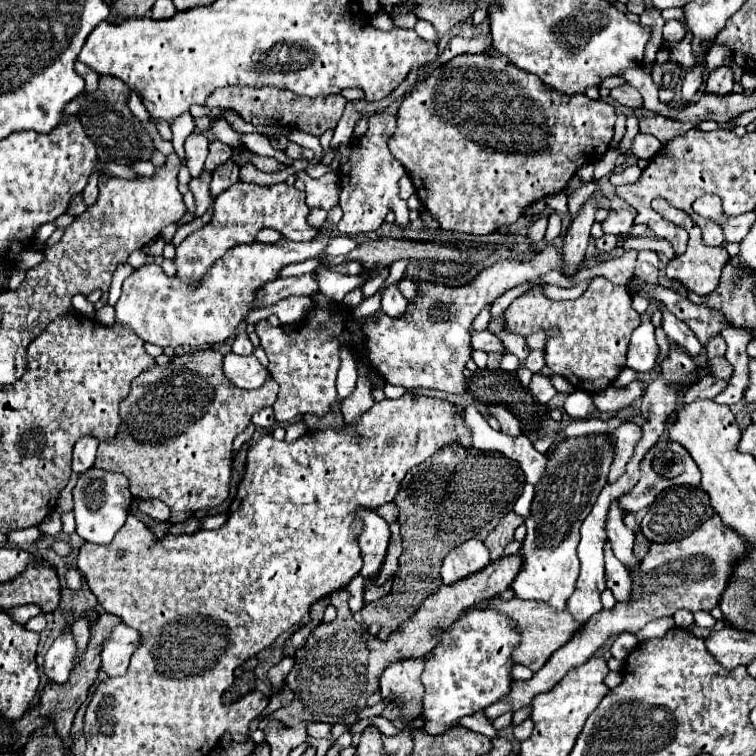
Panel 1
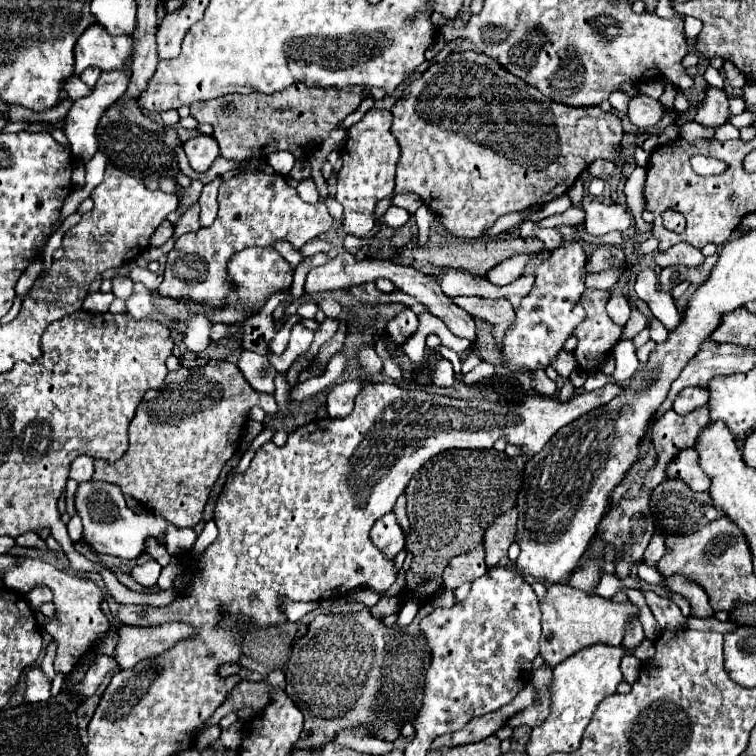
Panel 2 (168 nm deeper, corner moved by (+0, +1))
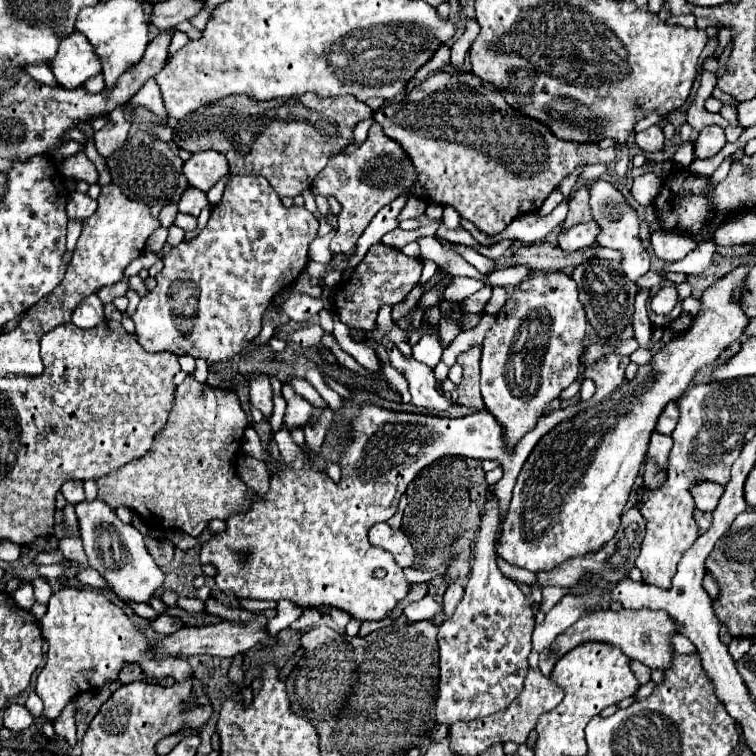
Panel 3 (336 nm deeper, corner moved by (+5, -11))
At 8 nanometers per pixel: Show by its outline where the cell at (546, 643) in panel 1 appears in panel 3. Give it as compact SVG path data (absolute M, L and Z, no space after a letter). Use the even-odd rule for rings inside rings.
M642 608L642 610L620 610L620 612L612 612L612 610L590 612L590 614L582 616L576 624L572 624L566 632L558 634L558 640L554 640L554 644L550 644L550 648L546 648L546 652L542 652L540 670L544 676L550 676L554 664L562 656L566 656L570 650L574 650L574 646L580 646L586 642L604 642L604 644L616 646L628 658L640 660L648 668L666 670L670 666L670 658L674 654L674 650L668 644L668 636L674 632L676 632L674 620L670 620L670 616L662 610Z

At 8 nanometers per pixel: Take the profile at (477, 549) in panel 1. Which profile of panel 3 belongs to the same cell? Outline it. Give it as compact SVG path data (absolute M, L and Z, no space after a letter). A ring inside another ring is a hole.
M450 582L446 592L444 592L444 614L446 616L452 616L458 602L462 600L462 594L464 594L464 586L458 584L458 582Z

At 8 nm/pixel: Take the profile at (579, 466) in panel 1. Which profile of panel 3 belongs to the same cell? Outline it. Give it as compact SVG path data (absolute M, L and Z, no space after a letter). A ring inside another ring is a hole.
M736 266L732 268L732 272L710 284L700 298L700 312L694 316L694 324L690 324L688 332L684 332L682 336L674 336L668 344L664 344L648 364L638 368L636 378L630 382L624 380L624 384L616 388L608 400L558 424L548 436L544 436L536 444L524 468L520 470L510 510L502 524L502 538L496 550L504 560L532 572L550 572L572 556L584 556L602 548L616 534L620 526L620 516L638 476L640 464L646 458L650 436L664 406L672 400L678 400L686 392L694 374L702 366L714 364L722 350L742 336L742 330L748 324L748 316L742 312L740 298L734 298L732 292L746 290L748 270L750 266Z

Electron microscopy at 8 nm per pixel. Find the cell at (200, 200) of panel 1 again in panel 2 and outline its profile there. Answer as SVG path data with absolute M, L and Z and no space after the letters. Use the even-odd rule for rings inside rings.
M195 204L183 214L179 224L175 226L175 236L183 236L183 234L195 232L199 228L201 228L201 224L199 224L199 204Z

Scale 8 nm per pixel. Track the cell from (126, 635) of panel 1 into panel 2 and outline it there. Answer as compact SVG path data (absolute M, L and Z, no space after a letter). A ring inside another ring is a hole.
M167 622L163 626L149 626L149 628L121 626L115 660L123 670L129 670L137 662L165 654L177 642L195 636L197 636L197 628L183 622Z

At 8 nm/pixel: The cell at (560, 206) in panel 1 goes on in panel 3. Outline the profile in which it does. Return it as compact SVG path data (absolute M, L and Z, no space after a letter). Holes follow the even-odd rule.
M444 206L444 214L442 214L442 224L446 226L446 228L450 228L450 230L456 230L456 228L462 228L462 224L460 224L460 214L454 210L454 208L450 208L450 206Z

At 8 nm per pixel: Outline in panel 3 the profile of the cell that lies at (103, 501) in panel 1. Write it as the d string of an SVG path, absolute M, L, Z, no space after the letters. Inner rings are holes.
M102 500L76 504L76 516L80 522L80 538L84 542L88 564L108 580L108 586L122 600L148 602L158 590L162 590L162 570L156 566L146 548L146 538L154 540L152 530L142 534L138 528L124 524L116 516L114 508L106 506Z

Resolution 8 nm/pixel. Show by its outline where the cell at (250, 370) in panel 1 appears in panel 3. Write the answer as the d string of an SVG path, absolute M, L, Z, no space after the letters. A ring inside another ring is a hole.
M254 376L248 386L252 406L256 406L262 414L272 414L272 388L268 376Z

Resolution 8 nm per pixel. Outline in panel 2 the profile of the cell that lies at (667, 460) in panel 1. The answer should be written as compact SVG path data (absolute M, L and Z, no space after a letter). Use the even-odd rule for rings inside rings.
M689 448L687 452L681 452L667 466L667 478L681 478L695 492L709 492L709 486L711 486L709 476L699 466L699 454L693 448Z

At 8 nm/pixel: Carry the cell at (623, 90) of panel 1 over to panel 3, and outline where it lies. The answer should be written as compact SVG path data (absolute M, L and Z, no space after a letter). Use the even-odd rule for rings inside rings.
M650 126L642 132L636 132L634 136L636 144L644 150L650 150L650 152L656 152L656 150L662 150L664 146L664 134L660 132L660 126Z

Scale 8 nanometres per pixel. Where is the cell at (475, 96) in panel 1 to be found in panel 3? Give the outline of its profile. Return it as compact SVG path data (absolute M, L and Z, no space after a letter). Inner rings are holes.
M464 70L430 74L404 98L388 102L374 112L374 120L410 156L416 180L410 190L372 218L358 240L354 256L348 260L348 268L358 266L372 244L398 228L398 214L410 198L452 206L464 220L494 236L516 216L538 212L548 194L580 166L610 166L616 160L616 148L604 150L596 142L578 144L558 140L542 122L510 108L494 84L486 84L482 78Z

